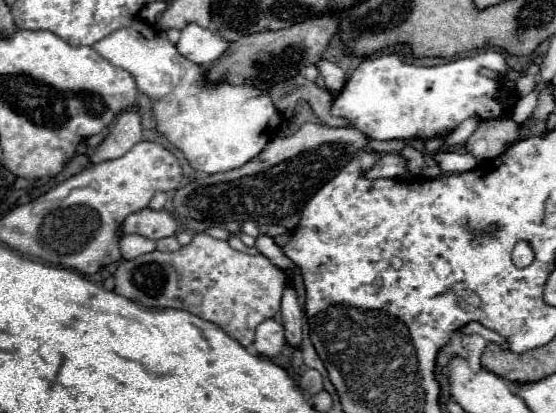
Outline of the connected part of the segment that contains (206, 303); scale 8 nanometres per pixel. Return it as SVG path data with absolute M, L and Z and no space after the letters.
M197 233L193 241L175 253L151 251L131 261L121 261L115 271L115 293L145 307L167 307L189 311L205 321L213 321L237 343L249 347L261 321L271 319L281 309L287 277L265 255L235 251L227 241Z

